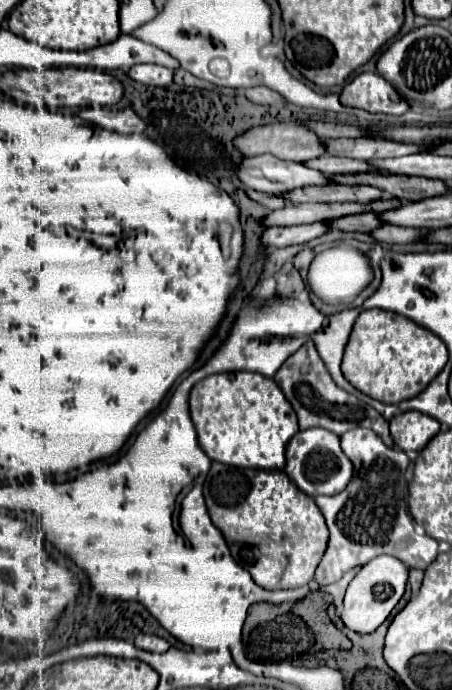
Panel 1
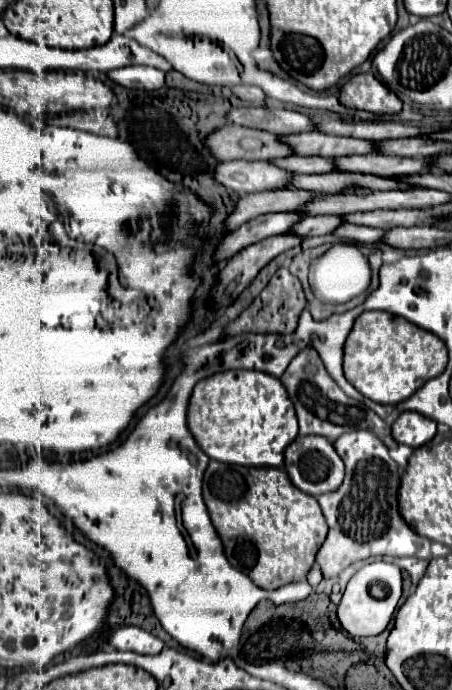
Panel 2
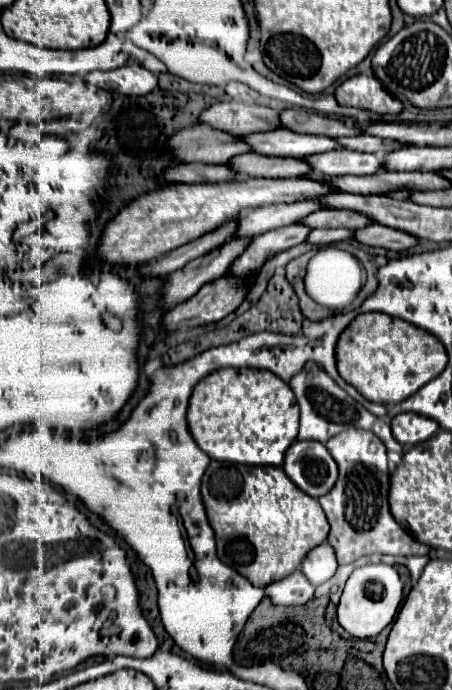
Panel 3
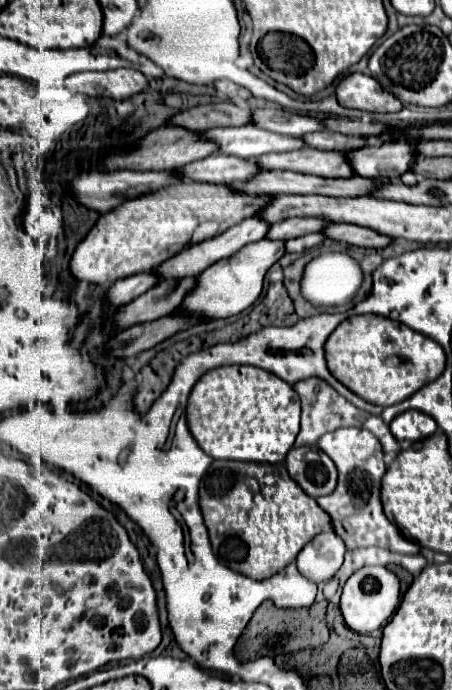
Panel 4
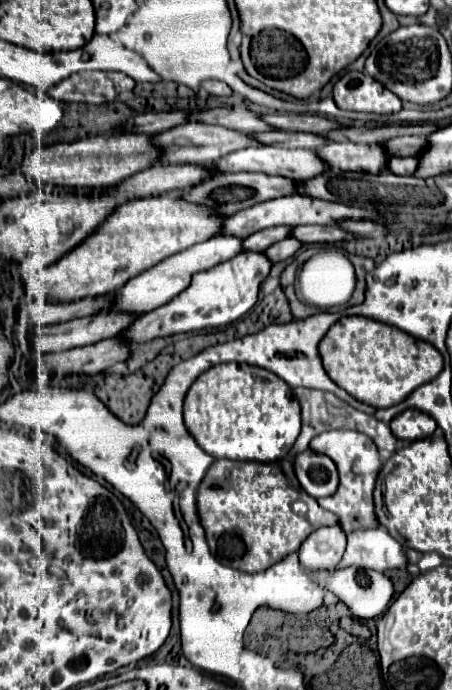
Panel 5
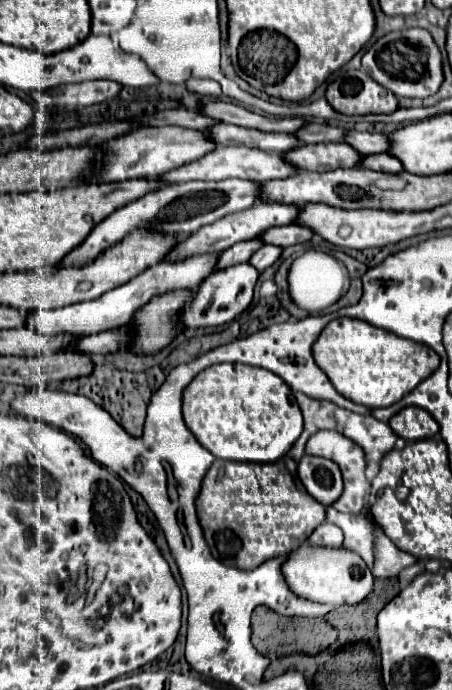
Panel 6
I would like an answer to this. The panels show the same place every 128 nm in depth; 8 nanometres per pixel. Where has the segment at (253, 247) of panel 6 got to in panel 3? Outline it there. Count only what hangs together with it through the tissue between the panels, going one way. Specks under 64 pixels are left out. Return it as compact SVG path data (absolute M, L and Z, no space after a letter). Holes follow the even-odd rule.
M318 210L302 220L308 228L348 228L358 230L374 224L370 216L364 216L360 212L352 210Z

